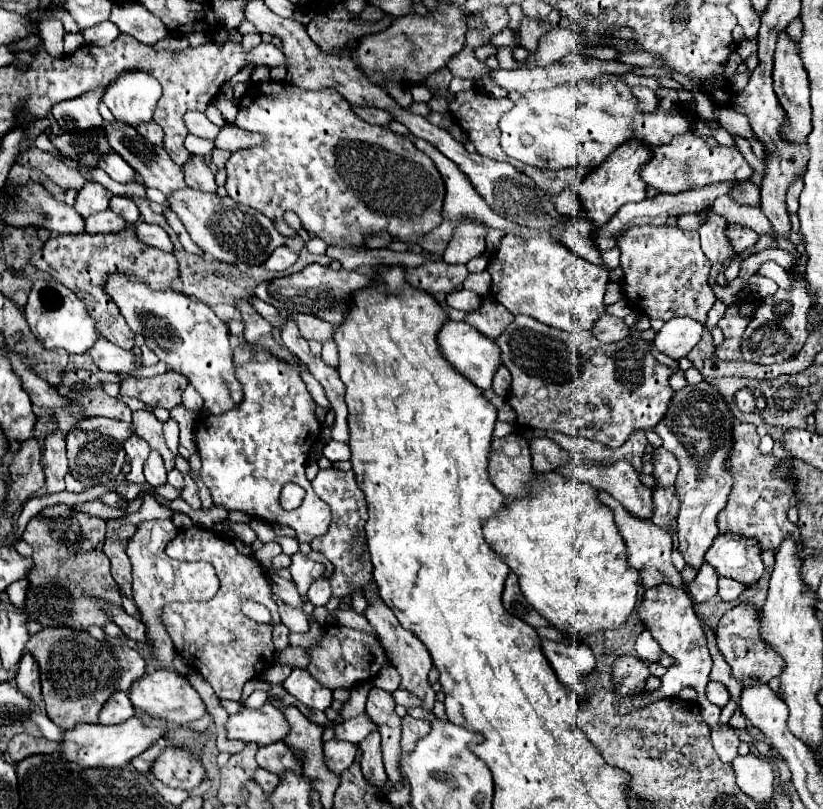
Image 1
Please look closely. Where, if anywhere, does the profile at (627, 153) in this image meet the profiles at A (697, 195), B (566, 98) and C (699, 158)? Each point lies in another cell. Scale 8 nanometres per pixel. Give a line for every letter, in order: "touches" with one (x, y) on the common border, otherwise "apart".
A: touches (619, 209)
B: touches (618, 147)
C: touches (641, 169)

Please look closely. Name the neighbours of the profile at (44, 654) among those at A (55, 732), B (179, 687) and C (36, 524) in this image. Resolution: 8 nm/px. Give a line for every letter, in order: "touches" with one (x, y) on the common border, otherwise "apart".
A: touches (53, 721)
B: touches (135, 681)
C: touches (66, 626)

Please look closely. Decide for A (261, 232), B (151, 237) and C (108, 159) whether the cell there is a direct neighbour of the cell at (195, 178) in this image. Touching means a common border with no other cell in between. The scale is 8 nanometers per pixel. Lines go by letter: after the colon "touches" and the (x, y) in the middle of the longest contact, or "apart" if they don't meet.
A: touches (201, 190)
B: apart
C: apart

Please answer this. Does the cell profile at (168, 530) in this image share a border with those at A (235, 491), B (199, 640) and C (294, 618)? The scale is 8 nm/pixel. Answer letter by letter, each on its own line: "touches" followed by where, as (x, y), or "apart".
A: apart
B: touches (185, 601)
C: apart

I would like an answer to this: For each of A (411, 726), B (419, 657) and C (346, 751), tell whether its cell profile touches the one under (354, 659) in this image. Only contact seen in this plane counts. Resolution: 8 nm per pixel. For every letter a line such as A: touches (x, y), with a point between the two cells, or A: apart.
A: apart
B: touches (385, 653)
C: apart

